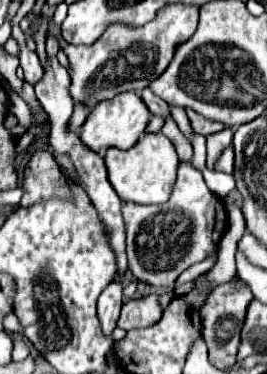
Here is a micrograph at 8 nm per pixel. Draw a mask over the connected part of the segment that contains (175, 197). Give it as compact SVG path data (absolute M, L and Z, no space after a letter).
M182 164L182 168L178 168L178 180L166 204L144 206L124 202L122 216L128 234L128 270L134 278L160 288L174 288L176 278L188 266L216 254L228 220L224 202L208 190L202 172L190 164Z

